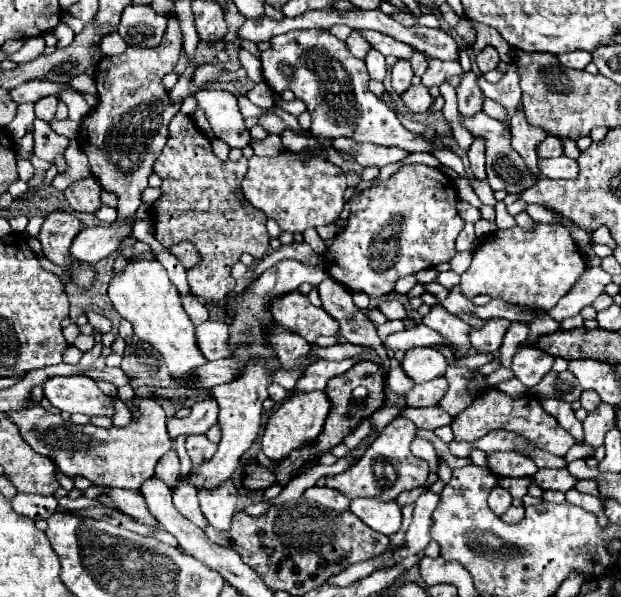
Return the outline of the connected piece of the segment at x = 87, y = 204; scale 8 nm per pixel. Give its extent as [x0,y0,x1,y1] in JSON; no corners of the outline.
[64,176,100,212]

